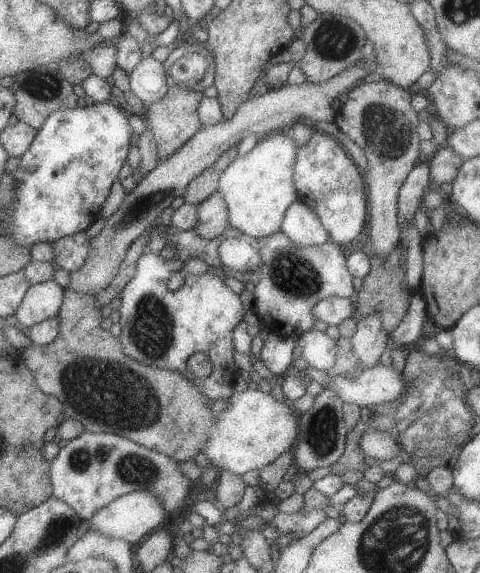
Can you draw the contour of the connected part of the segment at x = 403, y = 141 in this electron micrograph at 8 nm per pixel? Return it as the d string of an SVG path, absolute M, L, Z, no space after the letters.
M389 81L370 82L347 92L346 100L335 112L333 122L360 148L368 165L360 170L363 178L368 226L372 238L372 253L386 257L399 246L399 220L397 219L397 193L410 170L423 157L418 149L417 119L409 102L413 91L391 84Z

